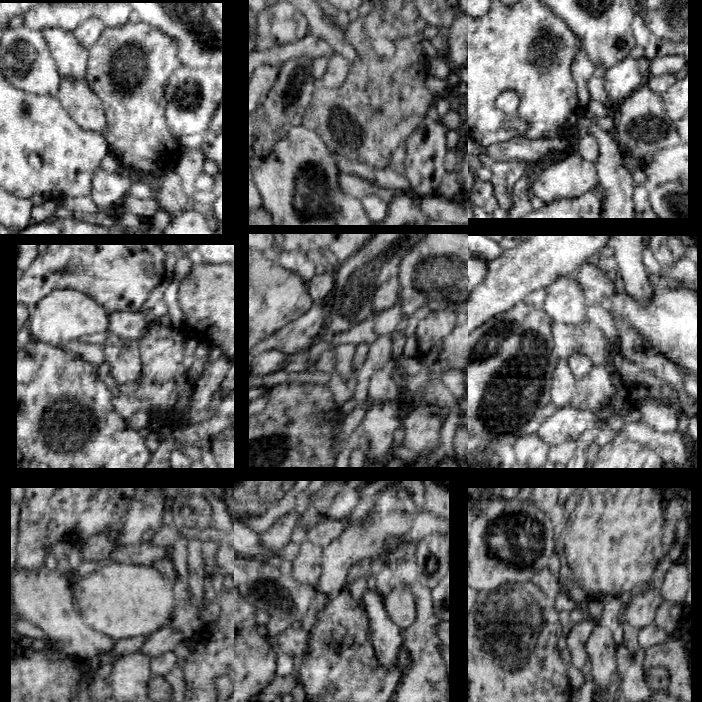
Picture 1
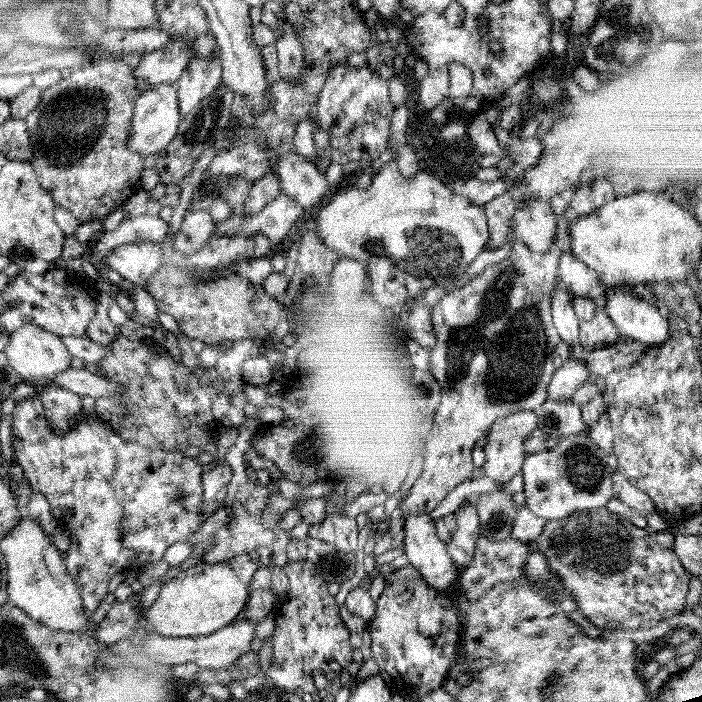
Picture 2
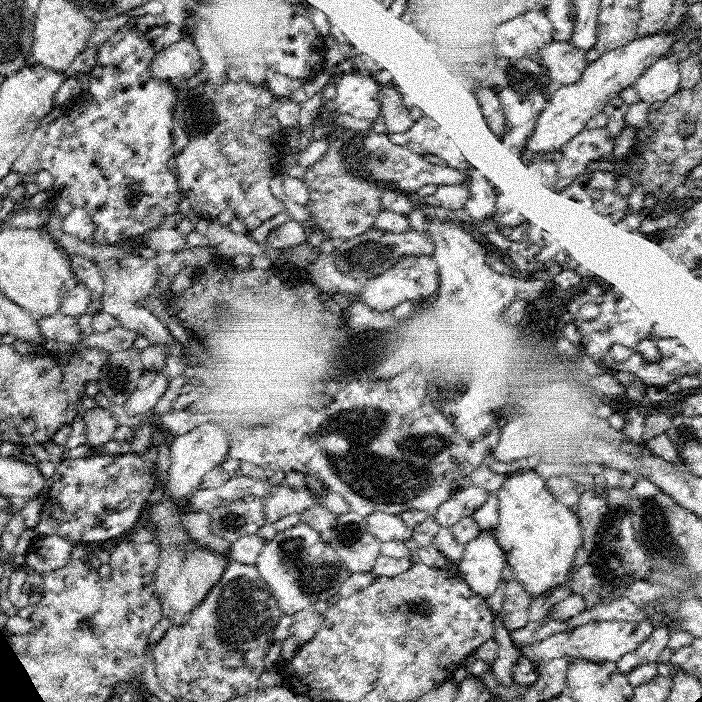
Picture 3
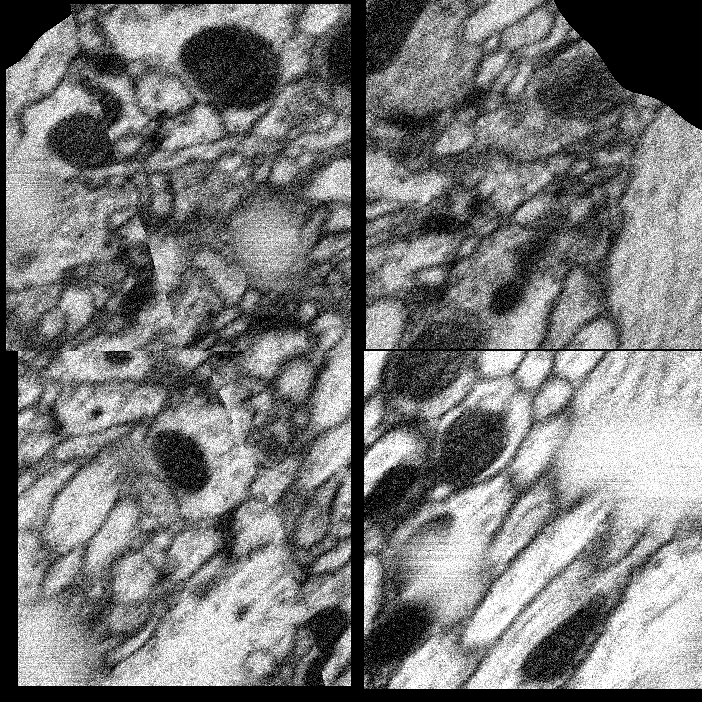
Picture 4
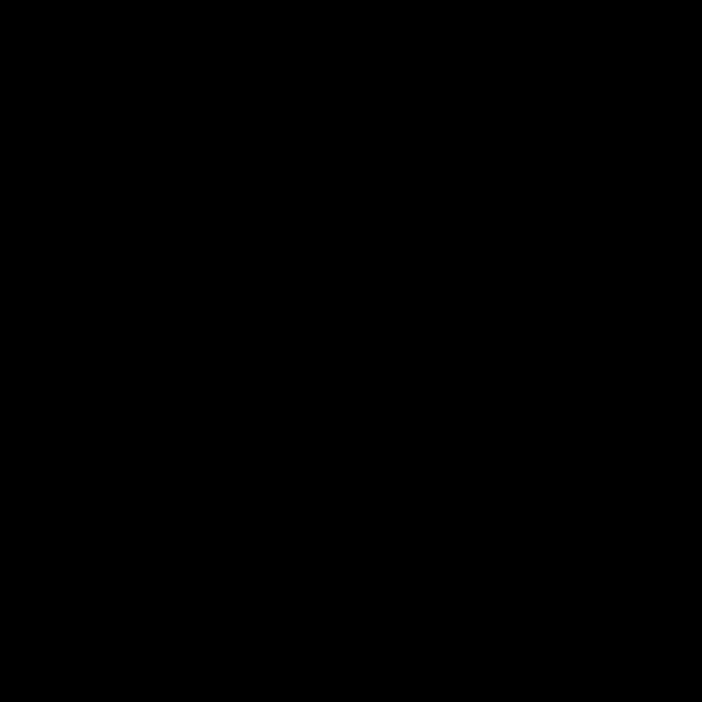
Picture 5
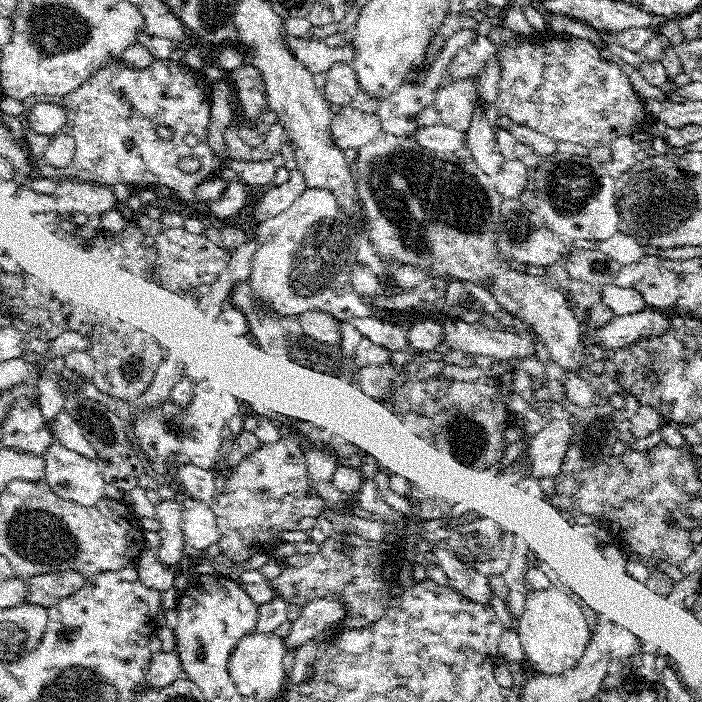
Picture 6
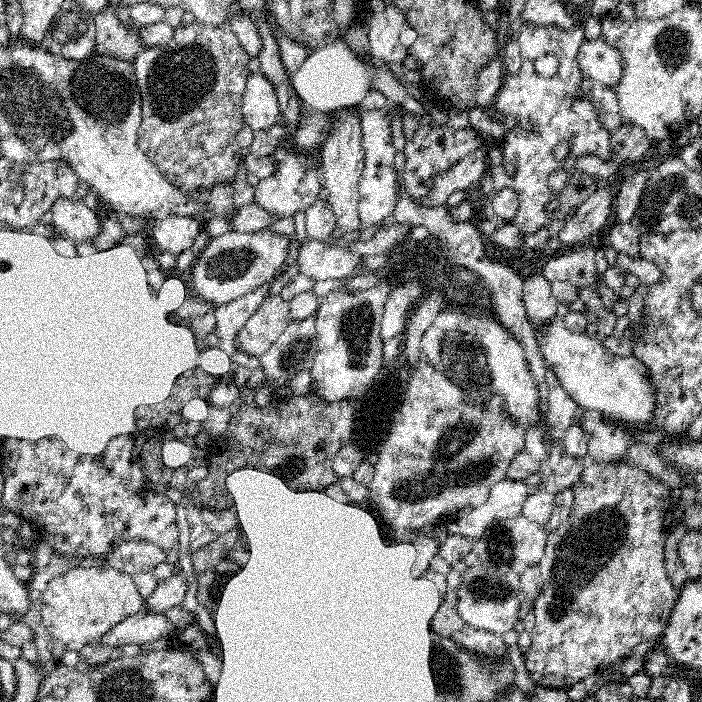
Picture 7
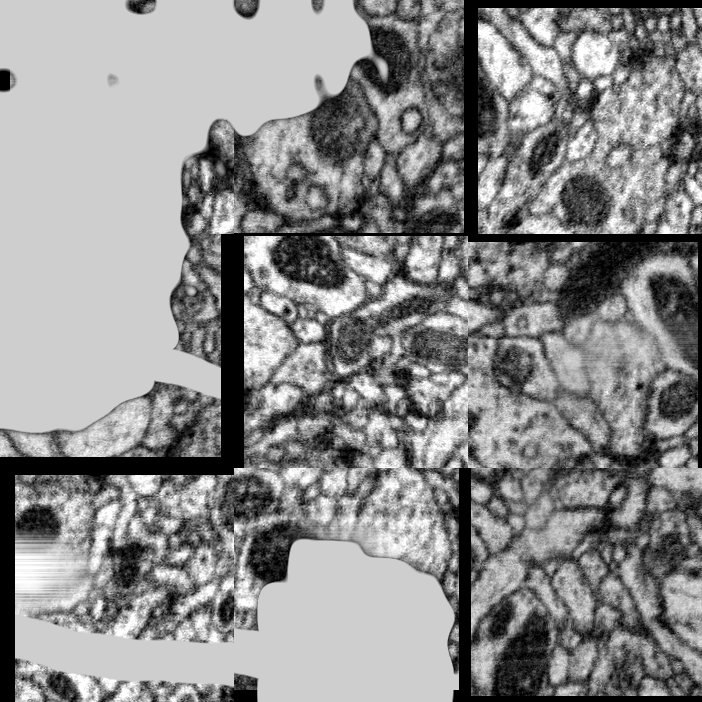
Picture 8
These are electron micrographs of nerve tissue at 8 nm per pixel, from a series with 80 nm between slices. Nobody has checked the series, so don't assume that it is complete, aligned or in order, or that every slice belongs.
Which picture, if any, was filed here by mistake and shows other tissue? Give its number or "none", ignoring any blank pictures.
4

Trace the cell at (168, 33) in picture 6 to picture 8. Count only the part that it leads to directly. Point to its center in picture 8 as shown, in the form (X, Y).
(422, 158)

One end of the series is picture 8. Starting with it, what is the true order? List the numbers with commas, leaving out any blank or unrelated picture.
8, 1, 6, 2, 3, 7

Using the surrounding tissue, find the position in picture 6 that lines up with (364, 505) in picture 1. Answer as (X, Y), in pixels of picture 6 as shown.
(529, 325)

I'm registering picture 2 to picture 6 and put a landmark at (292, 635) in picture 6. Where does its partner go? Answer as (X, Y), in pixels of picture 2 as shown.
(85, 376)

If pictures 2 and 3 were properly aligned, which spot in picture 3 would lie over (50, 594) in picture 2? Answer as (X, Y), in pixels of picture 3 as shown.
(11, 124)

